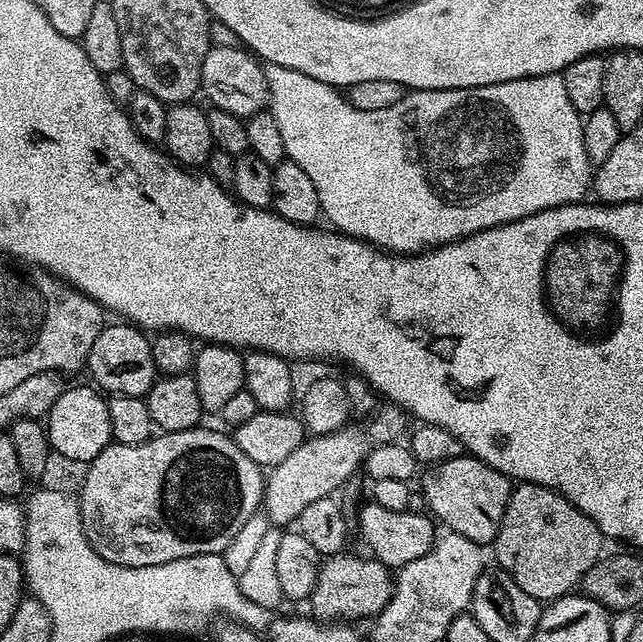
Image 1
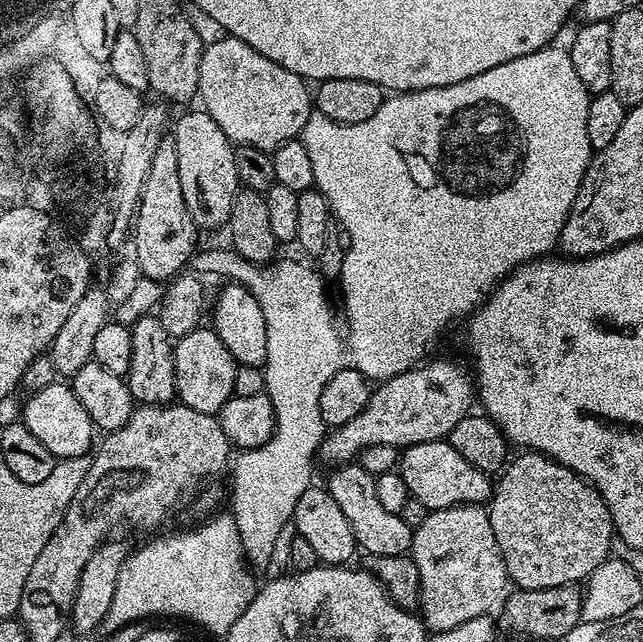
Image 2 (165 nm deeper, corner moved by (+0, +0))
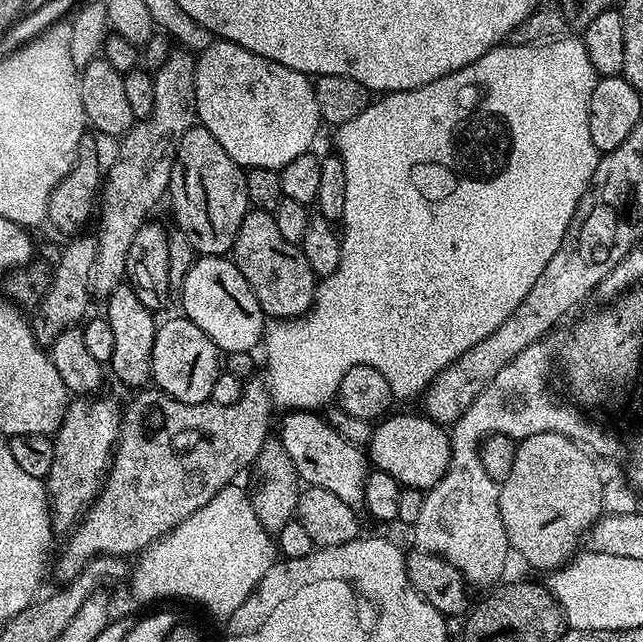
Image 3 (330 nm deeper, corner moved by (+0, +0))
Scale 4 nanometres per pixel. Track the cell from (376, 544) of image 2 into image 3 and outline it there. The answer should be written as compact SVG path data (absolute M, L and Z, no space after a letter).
M291 411L280 428L278 438L290 454L290 462L294 462L297 474L305 485L330 490L346 502L346 506L359 509L364 502L364 487L370 471L369 461L361 449L354 447L338 430L334 430L323 415L315 411Z

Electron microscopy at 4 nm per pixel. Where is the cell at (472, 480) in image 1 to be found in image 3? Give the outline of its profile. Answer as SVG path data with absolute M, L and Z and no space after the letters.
M423 414L417 416L389 415L372 429L372 441L366 449L371 467L390 474L406 488L432 488L444 477L452 457L452 441L449 433L435 420Z

